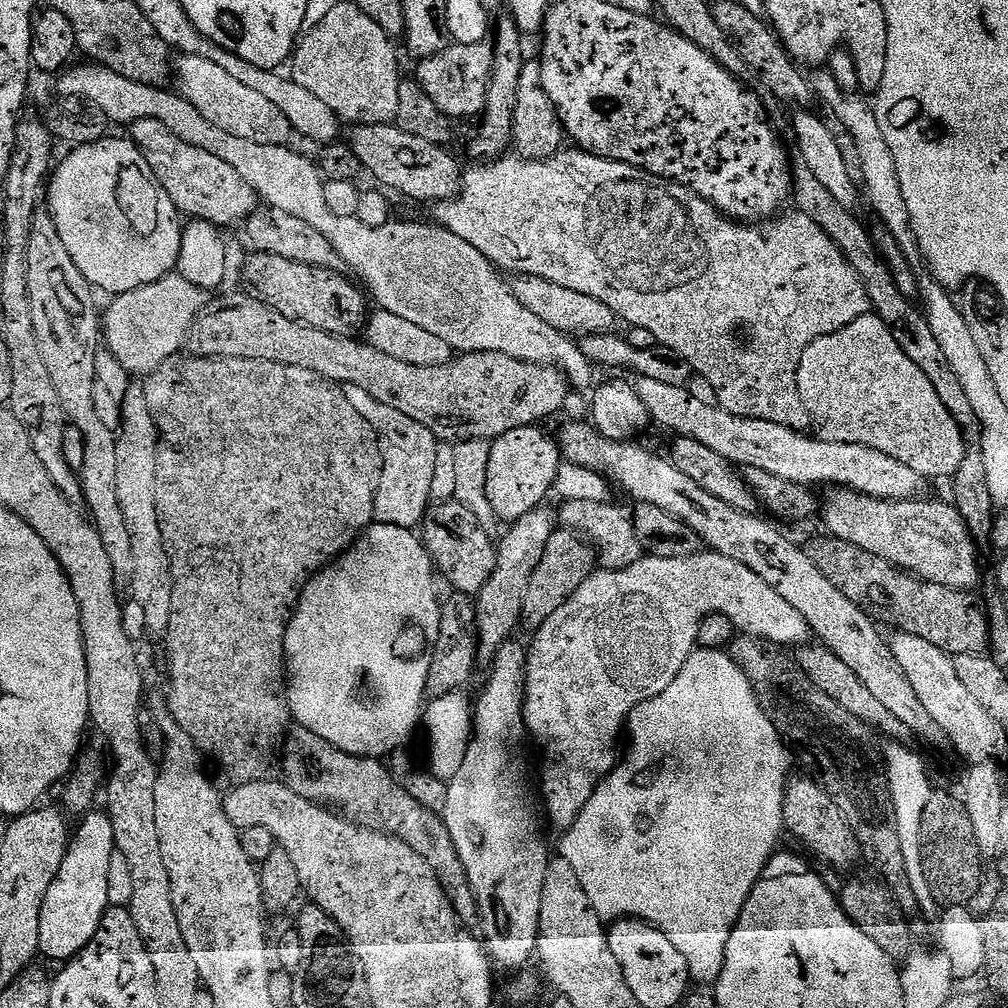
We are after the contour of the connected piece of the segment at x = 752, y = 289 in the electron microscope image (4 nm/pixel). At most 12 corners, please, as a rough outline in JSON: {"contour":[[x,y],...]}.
{"contour":[[562,150],[435,223],[606,302],[735,416],[811,429],[806,346],[870,312],[795,210],[737,222]]}

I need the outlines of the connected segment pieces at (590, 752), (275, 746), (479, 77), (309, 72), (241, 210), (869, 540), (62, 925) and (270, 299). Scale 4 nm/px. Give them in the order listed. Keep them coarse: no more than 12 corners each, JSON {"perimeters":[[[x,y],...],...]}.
{"perimeters":[[[711,550],[597,570],[526,648],[524,726],[566,830],[726,614],[803,645]],[[332,380],[143,381],[180,728],[235,786],[290,727],[304,587],[376,515]],[[449,43],[414,78],[449,120],[479,117],[492,44]],[[342,2],[303,33],[290,78],[349,125],[391,124],[393,37]],[[154,118],[130,125],[176,211],[217,226],[258,197],[227,162]],[[836,486],[822,520],[922,580],[971,592],[978,545],[940,500]],[[88,814],[42,906],[40,952],[67,962],[106,911],[112,820]],[[247,257],[258,302],[318,330],[365,327],[361,285],[334,268]]]}

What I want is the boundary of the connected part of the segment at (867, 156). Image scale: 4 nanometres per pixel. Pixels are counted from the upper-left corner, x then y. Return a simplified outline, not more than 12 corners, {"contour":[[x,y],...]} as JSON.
{"contour":[[829,71],[813,93],[858,146],[862,192],[913,266],[920,246],[875,107]]}

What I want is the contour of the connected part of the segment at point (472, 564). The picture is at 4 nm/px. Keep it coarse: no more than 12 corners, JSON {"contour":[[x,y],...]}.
{"contour":[[459,500],[433,503],[422,539],[435,571],[475,597],[493,533]]}

